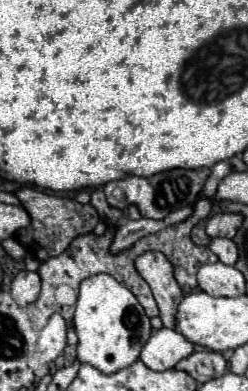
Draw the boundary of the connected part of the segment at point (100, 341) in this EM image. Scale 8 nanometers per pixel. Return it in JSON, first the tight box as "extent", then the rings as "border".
{"extent":[74,274,150,374],"border":[[[96,274],[80,284],[74,328],[78,334],[78,360],[104,374],[112,374],[138,360],[138,354],[150,336],[150,318],[126,286],[108,274]]]}

